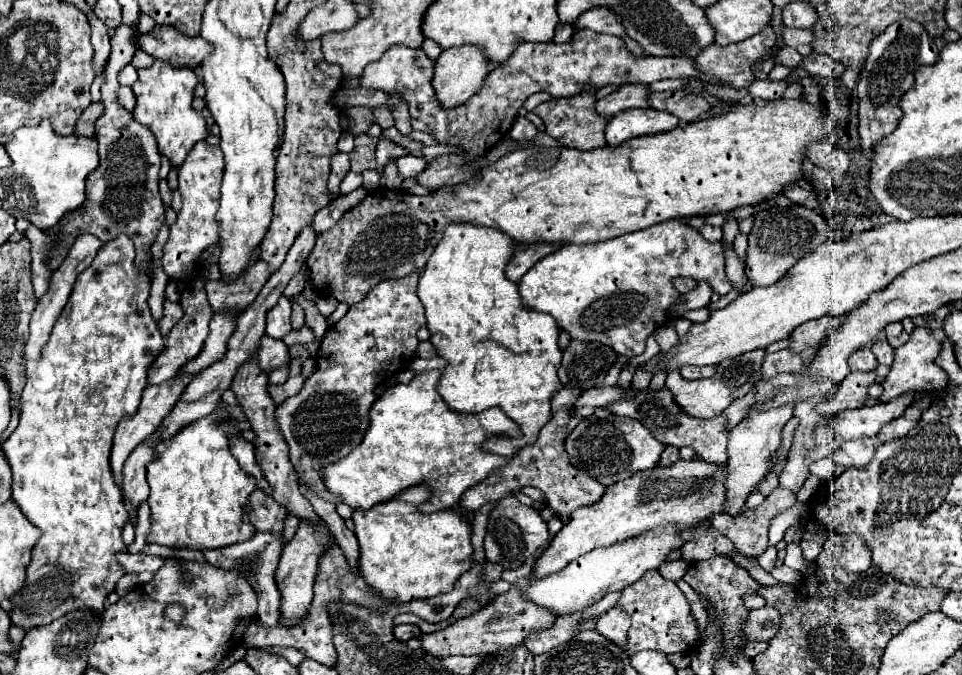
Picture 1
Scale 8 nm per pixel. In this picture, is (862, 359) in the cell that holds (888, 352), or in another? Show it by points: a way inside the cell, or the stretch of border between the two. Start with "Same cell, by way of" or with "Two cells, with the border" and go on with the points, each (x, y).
Two cells, with the border (869, 346), (869, 348), (872, 350), (872, 353), (874, 353), (874, 355), (876, 356), (876, 359), (878, 360), (879, 364)

